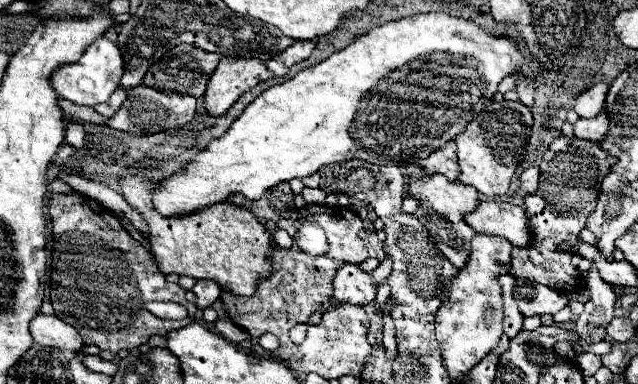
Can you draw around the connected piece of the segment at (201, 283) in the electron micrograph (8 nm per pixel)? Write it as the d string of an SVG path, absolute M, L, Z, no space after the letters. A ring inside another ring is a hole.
M198 280L196 286L192 288L192 292L196 294L196 306L200 310L212 306L220 298L220 288L214 282L208 282L208 280Z

